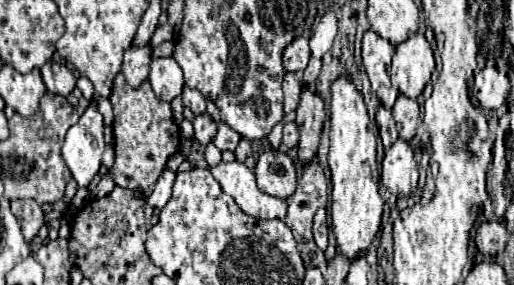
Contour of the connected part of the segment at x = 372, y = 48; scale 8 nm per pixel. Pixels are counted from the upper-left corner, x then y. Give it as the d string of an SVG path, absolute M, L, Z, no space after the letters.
M368 30L364 34L362 62L364 62L364 68L368 72L368 78L372 82L372 88L376 92L378 100L388 110L392 110L392 106L394 106L394 102L398 98L398 90L392 86L390 76L388 76L392 56L394 56L394 46L388 40L380 38L372 30Z

